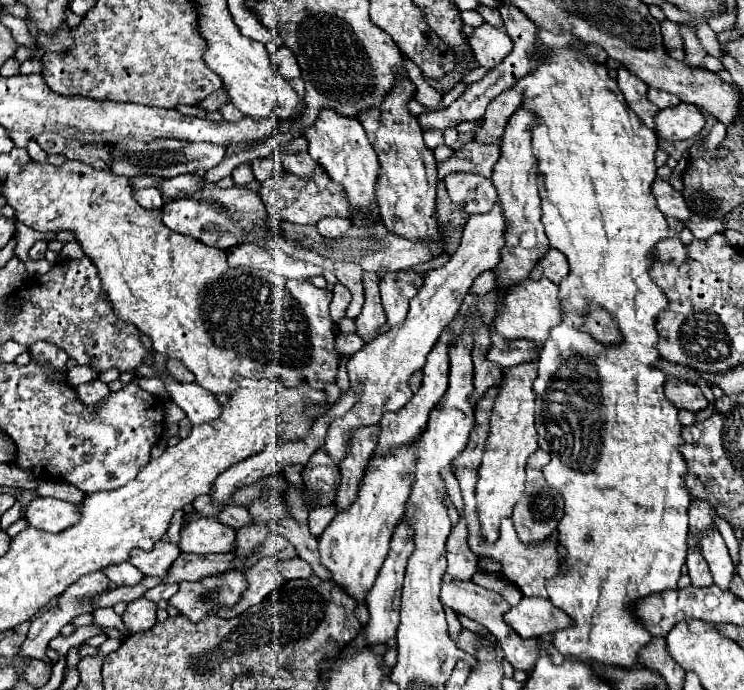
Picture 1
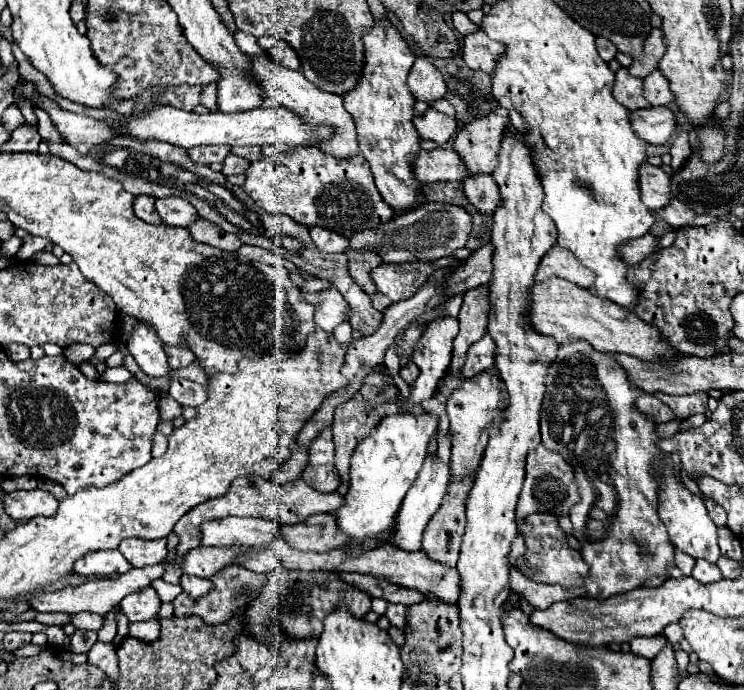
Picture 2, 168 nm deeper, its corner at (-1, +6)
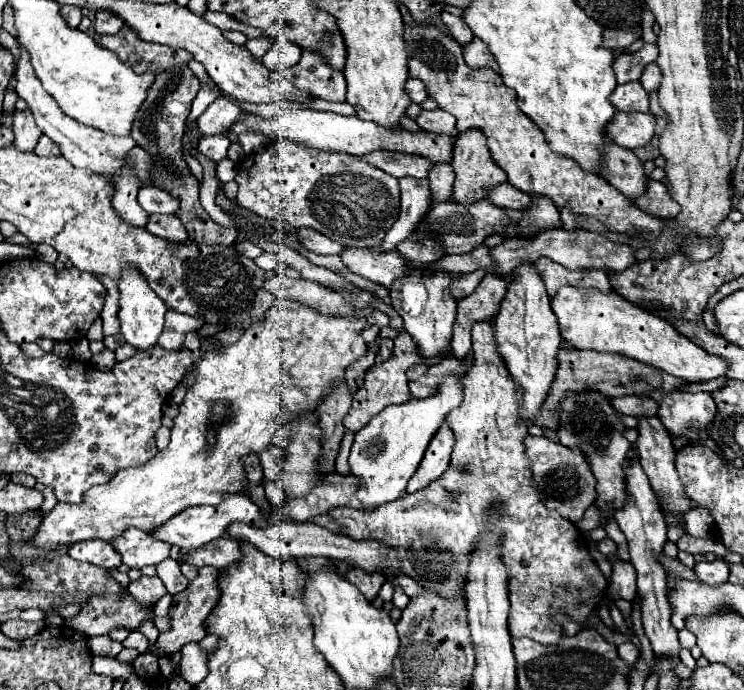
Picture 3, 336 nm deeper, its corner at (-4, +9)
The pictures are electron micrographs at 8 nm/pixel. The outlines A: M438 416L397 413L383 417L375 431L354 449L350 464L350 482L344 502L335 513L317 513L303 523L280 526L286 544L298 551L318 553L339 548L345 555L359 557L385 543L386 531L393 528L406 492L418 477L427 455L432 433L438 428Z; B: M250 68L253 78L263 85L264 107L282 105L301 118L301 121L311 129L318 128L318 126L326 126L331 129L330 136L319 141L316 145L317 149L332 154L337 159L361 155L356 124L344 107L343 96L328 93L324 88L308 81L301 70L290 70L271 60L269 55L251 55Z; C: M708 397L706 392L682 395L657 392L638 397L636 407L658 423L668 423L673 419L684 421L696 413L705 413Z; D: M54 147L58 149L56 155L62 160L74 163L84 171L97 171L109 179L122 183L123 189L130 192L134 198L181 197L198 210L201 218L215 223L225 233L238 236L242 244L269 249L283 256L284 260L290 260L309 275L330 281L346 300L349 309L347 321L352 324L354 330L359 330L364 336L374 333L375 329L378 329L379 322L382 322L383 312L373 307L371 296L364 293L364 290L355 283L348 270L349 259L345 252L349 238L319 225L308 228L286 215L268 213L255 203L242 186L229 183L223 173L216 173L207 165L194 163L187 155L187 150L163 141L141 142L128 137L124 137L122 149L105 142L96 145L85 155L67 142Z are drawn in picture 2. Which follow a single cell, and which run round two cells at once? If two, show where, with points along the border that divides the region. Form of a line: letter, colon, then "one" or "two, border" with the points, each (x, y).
A: two, border (333, 513), (337, 528), (346, 538), (346, 541), (338, 547)
B: one
C: two, border (655, 394), (659, 400), (668, 406), (676, 418)
D: two, border (309, 228), (310, 240), (319, 250), (328, 253), (344, 252)

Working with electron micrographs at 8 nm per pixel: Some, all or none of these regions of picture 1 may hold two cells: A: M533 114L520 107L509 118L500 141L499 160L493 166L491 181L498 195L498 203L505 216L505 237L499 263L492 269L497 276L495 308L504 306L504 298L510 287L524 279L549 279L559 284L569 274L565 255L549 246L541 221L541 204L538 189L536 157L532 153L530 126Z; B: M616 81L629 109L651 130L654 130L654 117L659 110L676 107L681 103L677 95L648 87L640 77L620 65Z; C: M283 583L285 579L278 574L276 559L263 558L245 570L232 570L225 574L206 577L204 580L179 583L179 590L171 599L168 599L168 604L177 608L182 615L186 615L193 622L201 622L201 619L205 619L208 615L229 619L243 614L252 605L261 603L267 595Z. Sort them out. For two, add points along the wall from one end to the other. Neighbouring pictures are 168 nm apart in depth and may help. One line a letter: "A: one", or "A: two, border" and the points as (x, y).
A: two, border (550, 248), (534, 265), (530, 271), (530, 277)
B: two, border (650, 88), (646, 92), (646, 96), (660, 109)
C: two, border (244, 570), (245, 587), (240, 598), (232, 606), (219, 605), (215, 614)

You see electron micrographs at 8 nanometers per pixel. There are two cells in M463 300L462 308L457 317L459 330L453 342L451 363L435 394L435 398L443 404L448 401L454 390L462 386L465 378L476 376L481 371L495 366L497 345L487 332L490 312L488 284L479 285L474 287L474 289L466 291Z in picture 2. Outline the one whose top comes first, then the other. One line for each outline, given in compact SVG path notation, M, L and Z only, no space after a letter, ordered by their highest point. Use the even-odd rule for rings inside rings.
M488 284L466 291L463 300L457 317L459 330L453 342L451 363L435 394L435 398L443 404L465 381L462 367L471 345L487 333L490 312Z
M487 333L480 340L471 345L466 361L462 367L462 377L470 378L476 376L485 369L495 366L495 353L497 345L494 339Z

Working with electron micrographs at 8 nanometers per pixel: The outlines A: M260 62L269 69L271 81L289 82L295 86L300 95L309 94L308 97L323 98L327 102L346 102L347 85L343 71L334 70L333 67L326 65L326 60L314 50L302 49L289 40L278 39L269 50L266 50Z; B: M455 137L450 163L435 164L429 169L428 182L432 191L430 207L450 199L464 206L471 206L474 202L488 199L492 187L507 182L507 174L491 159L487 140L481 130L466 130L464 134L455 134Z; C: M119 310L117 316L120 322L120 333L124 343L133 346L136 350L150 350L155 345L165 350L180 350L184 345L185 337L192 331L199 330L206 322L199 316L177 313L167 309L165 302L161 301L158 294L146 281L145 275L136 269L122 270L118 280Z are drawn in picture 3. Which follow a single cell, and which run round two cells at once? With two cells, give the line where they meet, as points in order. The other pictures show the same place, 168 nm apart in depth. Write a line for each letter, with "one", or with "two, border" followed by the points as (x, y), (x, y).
A: two, border (302, 49), (299, 59), (293, 65), (281, 71), (276, 70), (271, 74)
B: two, border (450, 163), (454, 172), (451, 191), (452, 198)
C: two, border (168, 309), (163, 316), (163, 327), (156, 340), (157, 344)

